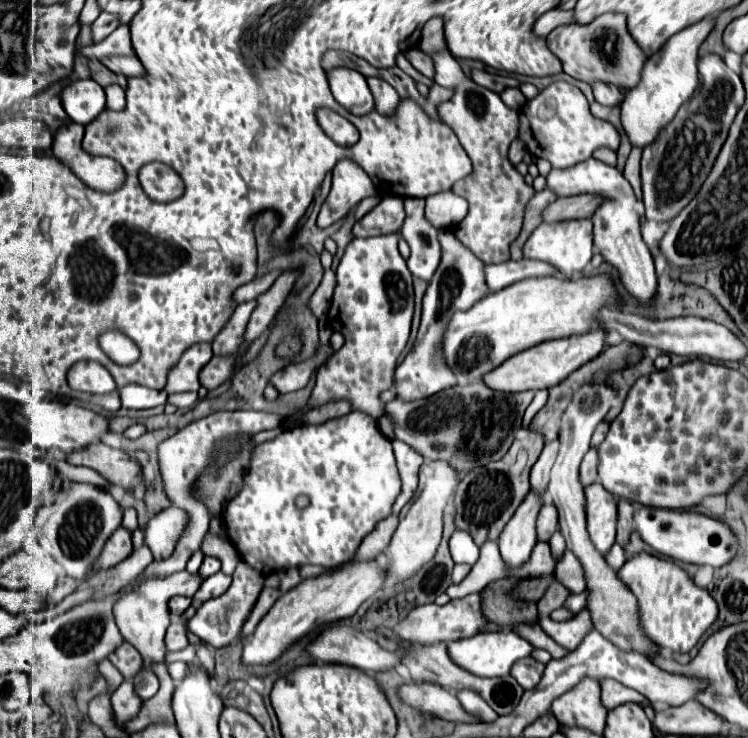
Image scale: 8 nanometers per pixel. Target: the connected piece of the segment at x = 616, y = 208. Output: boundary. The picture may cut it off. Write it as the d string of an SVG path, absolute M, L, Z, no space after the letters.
M589 158L585 162L575 164L573 168L563 170L551 170L547 176L547 186L555 190L559 196L575 196L583 192L595 192L603 194L607 198L607 204L603 204L595 216L593 216L593 232L595 232L595 248L601 250L605 262L613 264L623 280L623 286L629 294L639 298L643 304L647 304L657 290L657 276L653 266L653 256L647 248L647 244L641 238L639 230L639 214L635 210L635 196L631 190L631 184L623 178L623 174L605 162L599 162L595 158Z

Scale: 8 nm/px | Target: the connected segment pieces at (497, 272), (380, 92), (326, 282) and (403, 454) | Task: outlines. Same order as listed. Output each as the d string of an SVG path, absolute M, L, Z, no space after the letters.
M525 258L519 262L509 260L509 262L485 266L485 278L491 292L503 290L505 286L511 286L519 280L533 278L533 276L559 276L559 272L551 264L539 260L525 260Z
M367 78L367 84L371 88L371 94L375 96L375 108L379 114L393 114L399 104L399 94L395 88L387 82L381 82L379 78Z
M323 250L321 254L321 260L323 260L323 268L325 268L325 276L319 284L319 288L315 290L311 302L309 302L309 308L313 310L313 314L317 318L323 318L327 308L329 308L329 302L331 302L331 296L333 296L333 290L335 290L335 284L337 284L337 278L335 278L335 272L331 270L331 260L333 260L333 254L329 254L327 250Z
M393 440L393 452L395 452L397 468L399 468L399 474L403 480L401 494L397 496L397 500L393 504L393 514L399 514L399 510L413 498L413 494L417 490L417 472L419 472L419 466L423 464L423 456L401 440Z

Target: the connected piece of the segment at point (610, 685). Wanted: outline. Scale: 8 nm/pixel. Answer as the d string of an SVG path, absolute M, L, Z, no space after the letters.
M599 680L599 684L601 684L601 700L603 700L601 704L605 704L607 710L611 710L619 704L625 704L625 702L637 702L647 708L653 708L651 702L645 700L637 690L625 688L623 684L617 684L617 680Z

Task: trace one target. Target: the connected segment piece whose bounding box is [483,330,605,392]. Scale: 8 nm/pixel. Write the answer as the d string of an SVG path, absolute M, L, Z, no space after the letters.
M593 330L583 336L571 336L571 338L561 338L561 340L549 340L541 342L529 350L523 350L511 358L507 358L501 366L495 370L487 372L483 376L483 382L499 392L525 392L525 390L543 390L559 384L565 380L573 370L583 366L585 362L593 360L601 350L603 350L603 340L605 332L603 330Z

